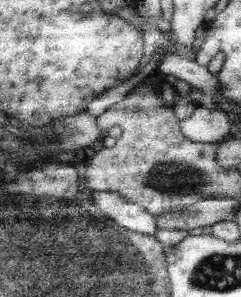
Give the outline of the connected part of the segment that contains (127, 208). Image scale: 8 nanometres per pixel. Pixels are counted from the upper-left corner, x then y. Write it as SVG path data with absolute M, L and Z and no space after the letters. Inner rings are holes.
M91 192L91 196L95 198L97 206L109 218L113 218L119 226L123 226L127 230L133 230L137 234L147 234L147 236L153 236L157 232L159 218L153 216L141 204L133 204L117 192L115 194L113 192Z

